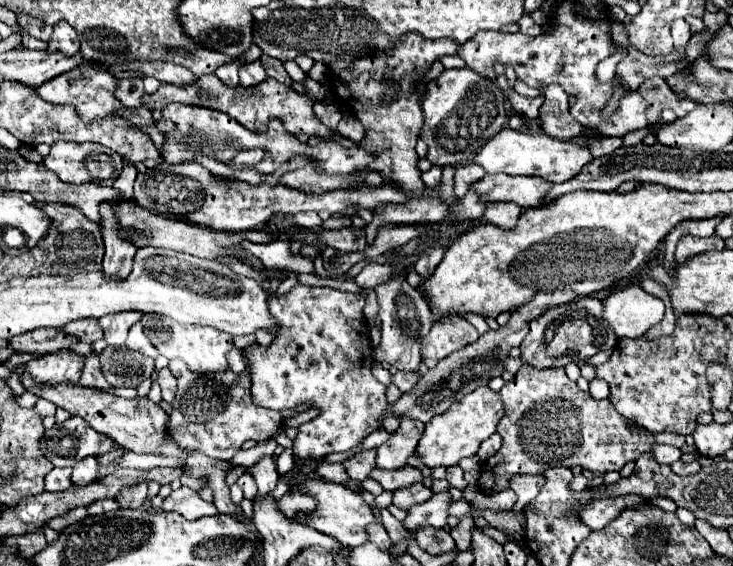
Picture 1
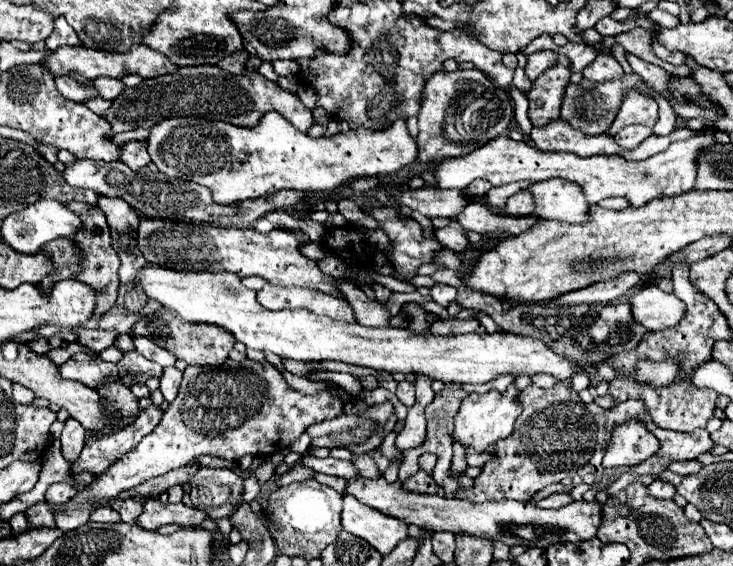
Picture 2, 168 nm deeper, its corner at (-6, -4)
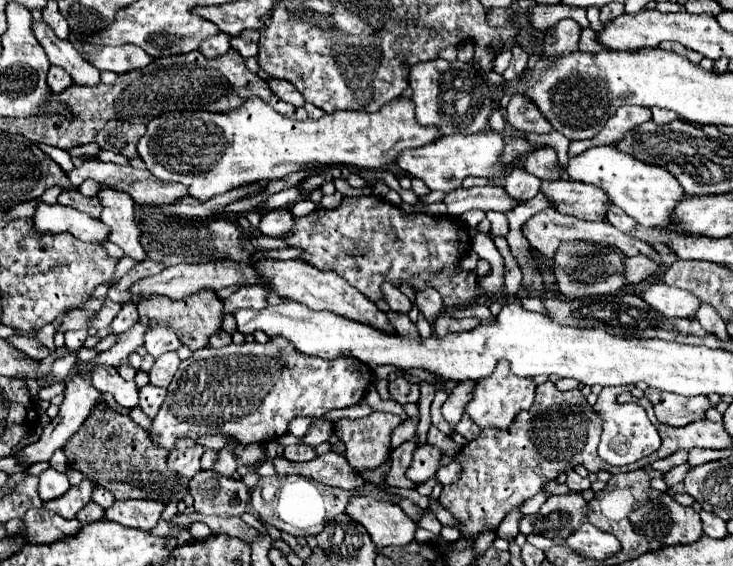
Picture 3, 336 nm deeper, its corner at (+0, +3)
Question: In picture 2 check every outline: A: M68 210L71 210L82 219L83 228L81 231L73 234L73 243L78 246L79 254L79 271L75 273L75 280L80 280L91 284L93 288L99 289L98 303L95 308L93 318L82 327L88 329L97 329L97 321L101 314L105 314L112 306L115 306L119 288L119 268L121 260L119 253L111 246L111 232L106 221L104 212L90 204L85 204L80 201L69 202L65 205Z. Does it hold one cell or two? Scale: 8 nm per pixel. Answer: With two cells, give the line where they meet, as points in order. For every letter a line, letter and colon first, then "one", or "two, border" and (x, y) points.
A: one

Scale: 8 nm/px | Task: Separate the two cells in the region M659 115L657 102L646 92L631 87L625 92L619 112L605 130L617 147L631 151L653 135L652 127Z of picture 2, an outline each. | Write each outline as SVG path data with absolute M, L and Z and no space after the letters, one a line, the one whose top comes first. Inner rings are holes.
M631 87L625 92L619 112L610 127L605 130L607 136L615 137L619 130L630 125L654 127L658 120L659 106L646 92Z
M630 125L619 130L613 140L616 142L617 147L623 151L631 151L652 135L652 127Z

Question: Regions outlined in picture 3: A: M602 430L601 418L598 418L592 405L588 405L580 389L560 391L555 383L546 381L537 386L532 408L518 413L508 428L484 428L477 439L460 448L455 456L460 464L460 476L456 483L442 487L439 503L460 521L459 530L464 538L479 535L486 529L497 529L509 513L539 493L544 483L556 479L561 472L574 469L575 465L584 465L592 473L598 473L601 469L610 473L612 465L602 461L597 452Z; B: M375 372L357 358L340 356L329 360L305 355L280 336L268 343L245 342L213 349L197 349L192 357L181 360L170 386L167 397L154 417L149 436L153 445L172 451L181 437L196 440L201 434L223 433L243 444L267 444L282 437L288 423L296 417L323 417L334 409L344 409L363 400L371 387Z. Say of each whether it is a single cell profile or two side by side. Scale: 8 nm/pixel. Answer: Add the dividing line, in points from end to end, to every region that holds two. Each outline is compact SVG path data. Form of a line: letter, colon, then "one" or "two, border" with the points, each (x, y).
A: one
B: one

